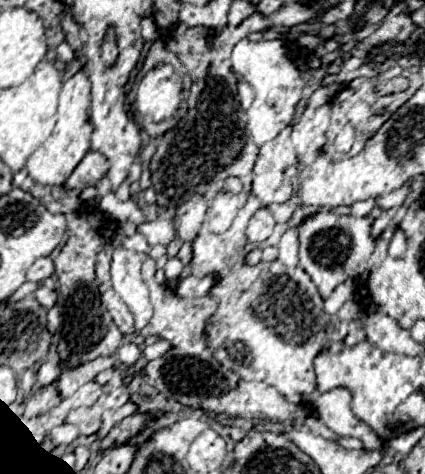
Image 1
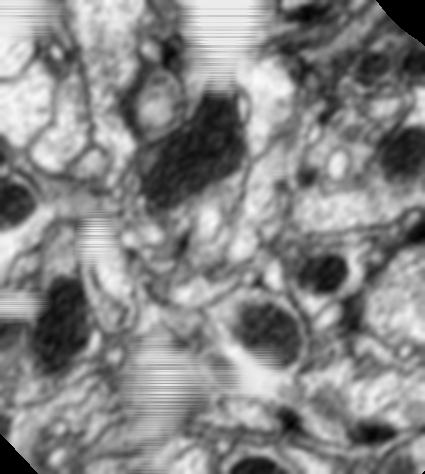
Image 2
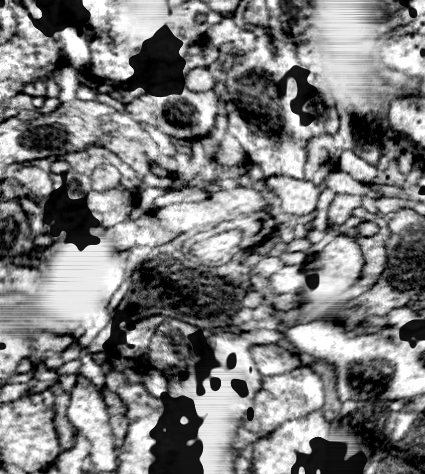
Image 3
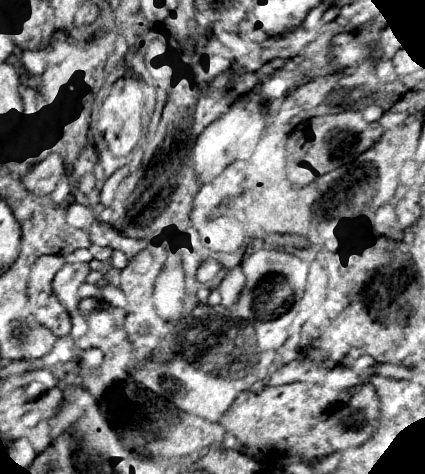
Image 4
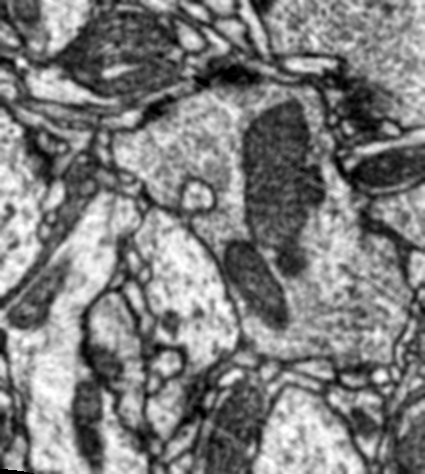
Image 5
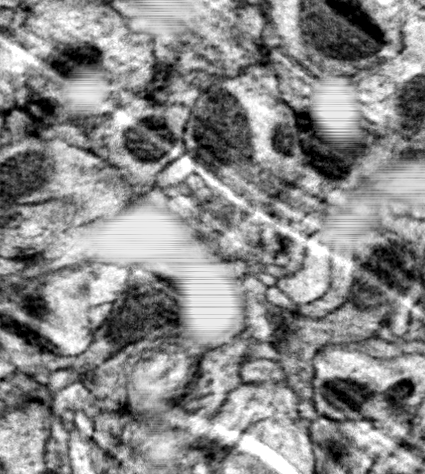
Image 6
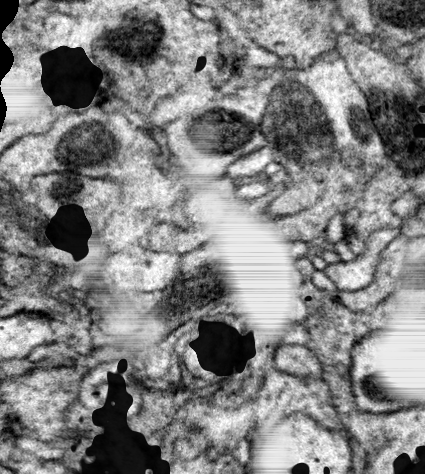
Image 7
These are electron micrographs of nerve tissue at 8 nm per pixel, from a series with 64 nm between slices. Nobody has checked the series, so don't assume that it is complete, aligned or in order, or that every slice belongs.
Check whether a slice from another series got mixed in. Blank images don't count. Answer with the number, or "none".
5

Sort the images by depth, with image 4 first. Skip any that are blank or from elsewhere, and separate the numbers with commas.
4, 7, 6, 1, 2, 3

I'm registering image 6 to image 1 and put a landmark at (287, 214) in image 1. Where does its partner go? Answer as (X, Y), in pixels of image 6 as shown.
(154, 196)

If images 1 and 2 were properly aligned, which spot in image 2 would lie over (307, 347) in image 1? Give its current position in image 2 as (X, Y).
(289, 367)

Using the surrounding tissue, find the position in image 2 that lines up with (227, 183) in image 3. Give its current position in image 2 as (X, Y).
(260, 254)

